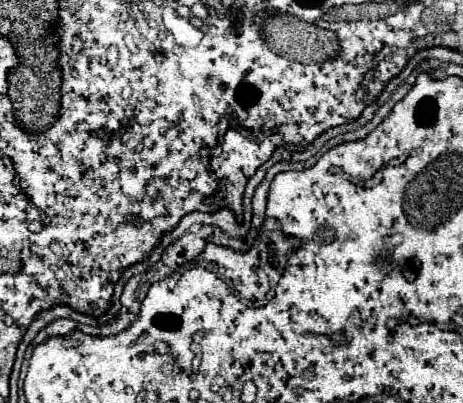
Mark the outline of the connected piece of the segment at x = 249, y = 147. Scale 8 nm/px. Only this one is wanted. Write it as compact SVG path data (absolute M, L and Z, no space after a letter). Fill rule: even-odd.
M228 129L226 135L224 135L222 141L222 153L218 157L212 157L212 169L214 173L224 181L224 187L226 187L226 195L224 195L224 203L226 205L236 205L238 211L236 215L242 217L242 201L240 201L240 195L244 193L244 187L246 187L246 181L256 173L256 169L272 155L272 151L282 145L282 135L279 132L272 133L268 137L262 137L262 139L254 139L254 137L244 137L236 131L236 129ZM252 141L256 141L256 145L252 145Z

